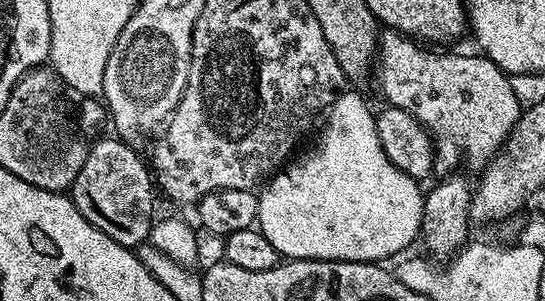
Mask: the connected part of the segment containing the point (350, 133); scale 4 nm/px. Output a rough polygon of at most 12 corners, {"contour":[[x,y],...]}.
{"contour":[[342,92],[259,191],[285,259],[380,264],[425,191]]}

